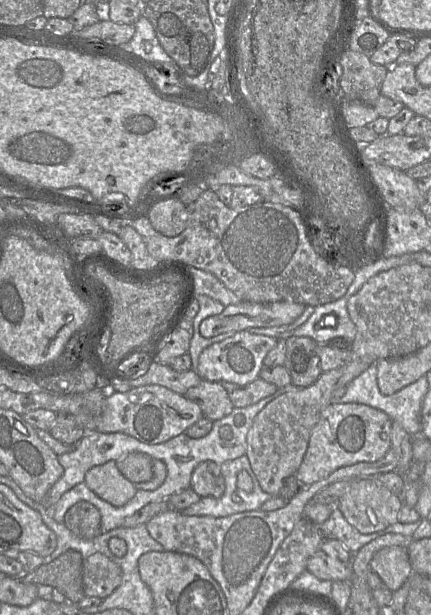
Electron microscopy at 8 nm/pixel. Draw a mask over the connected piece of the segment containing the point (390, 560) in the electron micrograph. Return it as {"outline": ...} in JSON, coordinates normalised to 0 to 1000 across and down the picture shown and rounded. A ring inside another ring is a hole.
{"outline":[[[896,889],[870,899],[858,925],[907,963],[926,959],[958,932],[942,891]]]}

